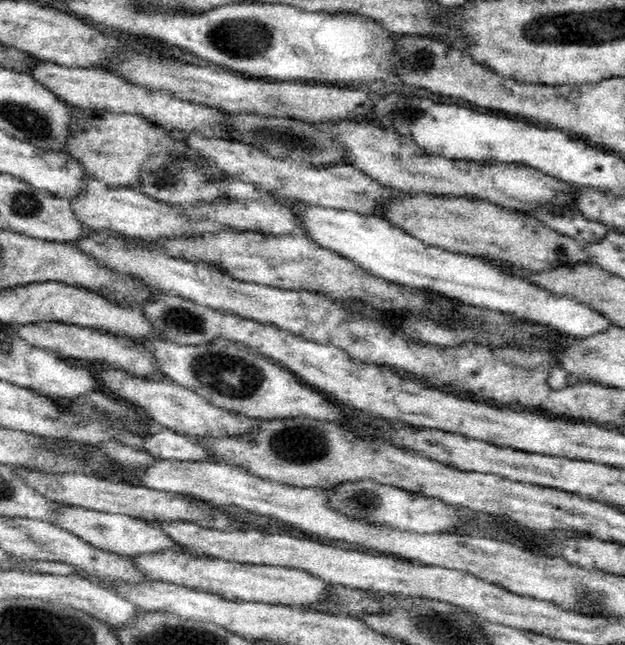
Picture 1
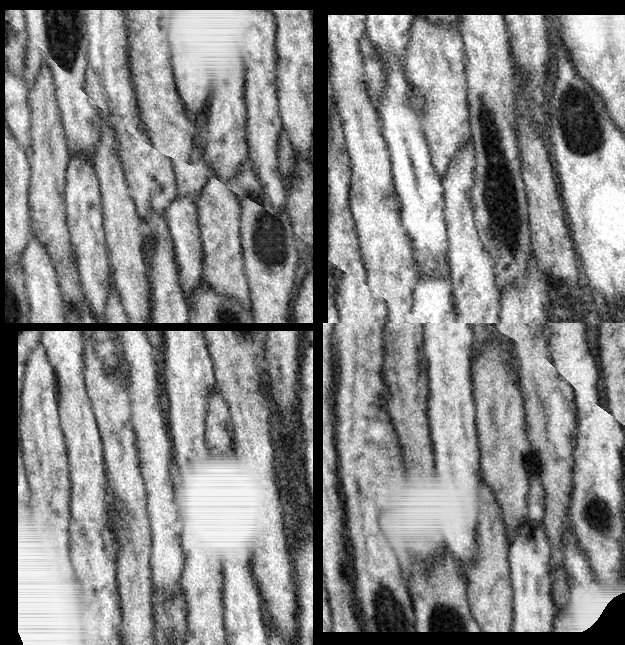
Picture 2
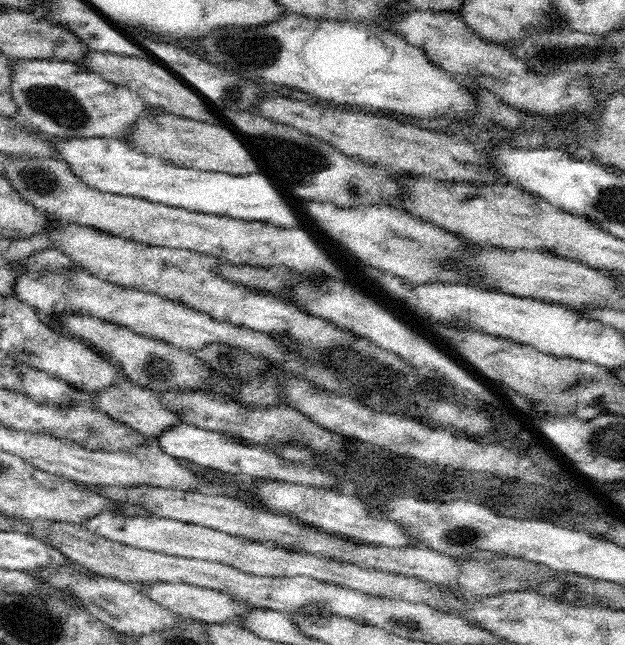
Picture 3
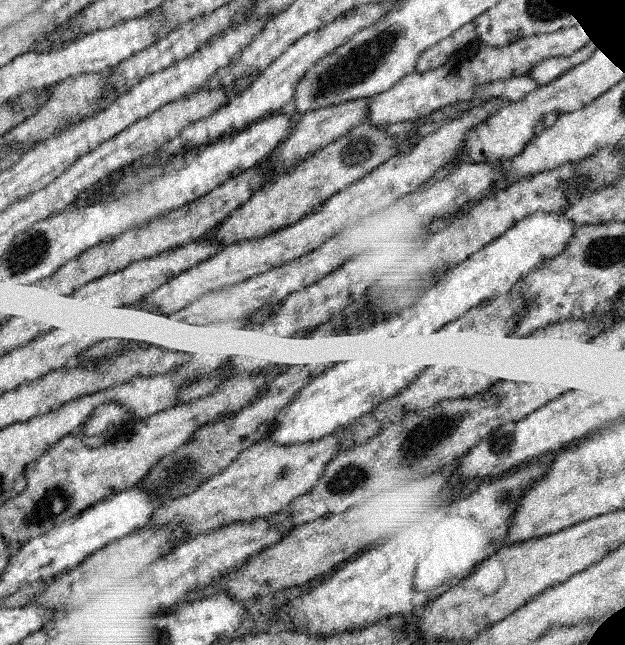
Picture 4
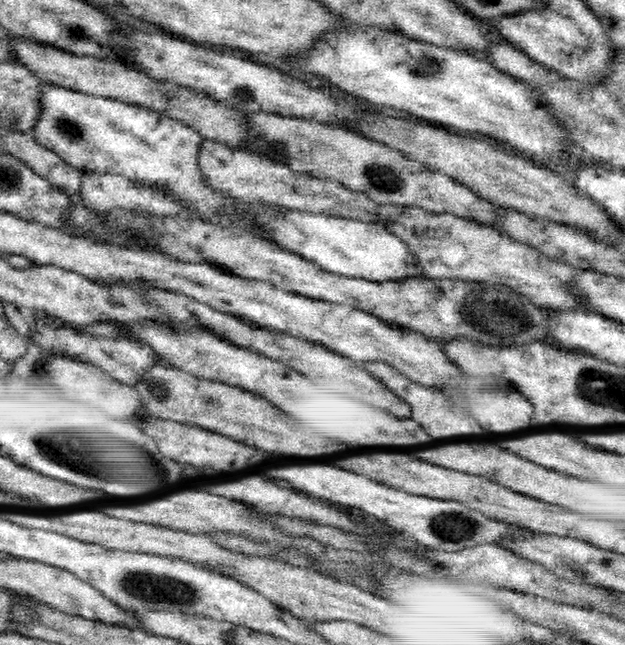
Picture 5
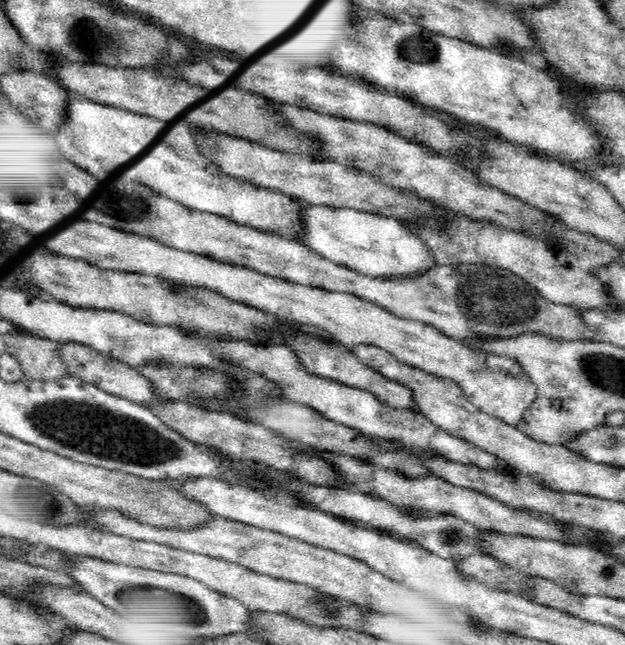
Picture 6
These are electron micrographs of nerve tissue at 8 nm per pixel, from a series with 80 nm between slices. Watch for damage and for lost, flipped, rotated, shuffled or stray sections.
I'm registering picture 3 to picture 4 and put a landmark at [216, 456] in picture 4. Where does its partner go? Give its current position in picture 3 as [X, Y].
[429, 303]

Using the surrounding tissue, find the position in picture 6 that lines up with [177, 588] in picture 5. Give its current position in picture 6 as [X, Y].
[177, 603]

